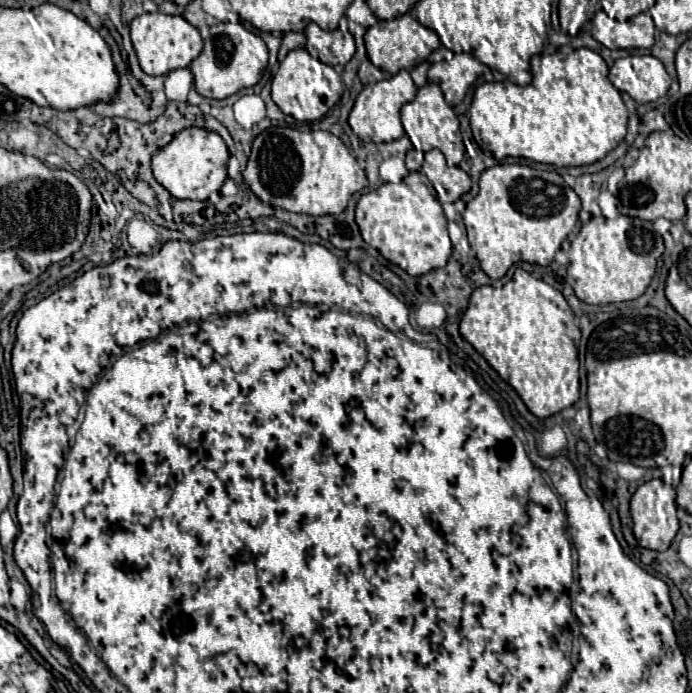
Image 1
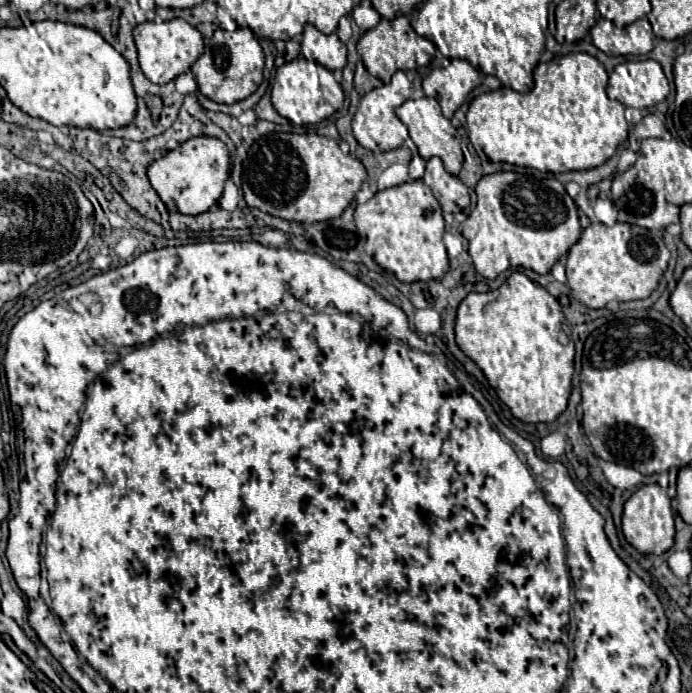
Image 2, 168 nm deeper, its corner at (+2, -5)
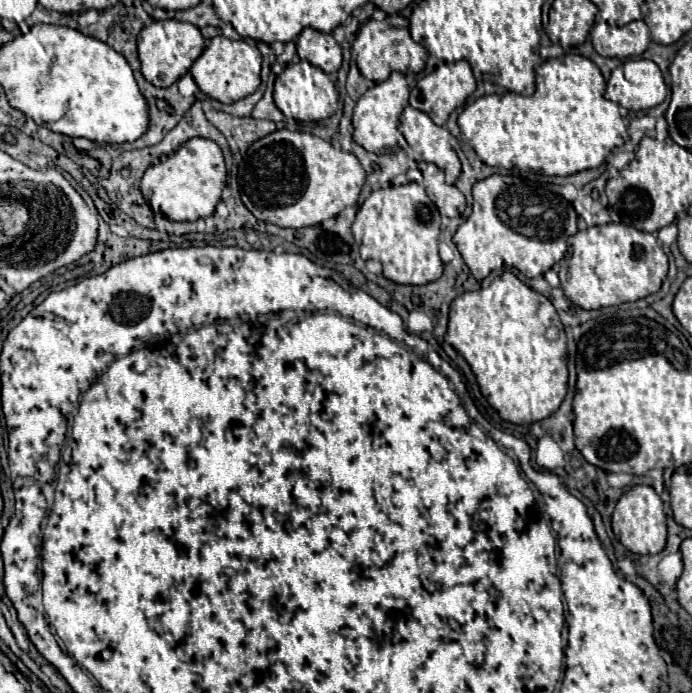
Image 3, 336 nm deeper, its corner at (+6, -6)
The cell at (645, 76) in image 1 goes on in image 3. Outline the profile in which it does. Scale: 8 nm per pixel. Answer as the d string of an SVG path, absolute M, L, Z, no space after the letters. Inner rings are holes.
M628 60L612 71L604 96L627 110L648 110L667 94L660 68L652 60Z

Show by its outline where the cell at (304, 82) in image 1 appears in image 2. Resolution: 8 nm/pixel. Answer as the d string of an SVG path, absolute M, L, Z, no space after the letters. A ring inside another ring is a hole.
M298 57L294 61L284 63L276 71L276 81L272 87L272 105L274 109L298 125L308 123L320 123L322 119L328 119L334 115L344 103L344 93L340 83L334 79L332 71L326 67L320 67L318 63L306 61L304 57Z

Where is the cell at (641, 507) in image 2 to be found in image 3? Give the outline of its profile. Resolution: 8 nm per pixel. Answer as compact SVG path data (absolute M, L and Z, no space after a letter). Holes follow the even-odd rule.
M634 486L622 494L612 514L614 536L634 554L658 554L666 546L666 516L662 500L652 486Z

